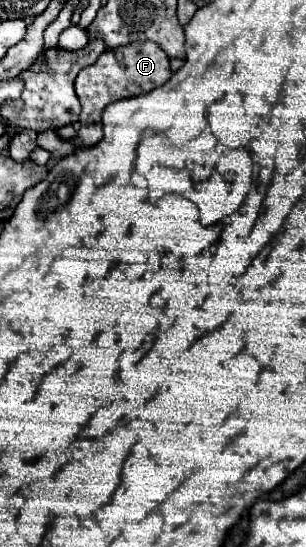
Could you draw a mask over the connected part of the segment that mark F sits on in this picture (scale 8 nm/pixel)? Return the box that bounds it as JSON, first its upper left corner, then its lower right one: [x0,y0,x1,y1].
[75,41,171,147]

